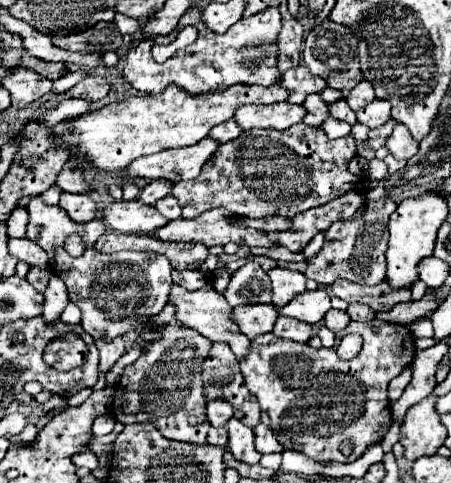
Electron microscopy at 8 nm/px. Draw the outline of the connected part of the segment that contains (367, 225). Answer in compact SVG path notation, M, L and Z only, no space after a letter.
M386 200L380 206L372 206L366 202L350 220L334 222L326 230L326 240L314 258L308 260L306 278L316 280L322 286L330 286L336 278L346 278L358 284L378 284L386 274L386 246L388 246L388 230L386 222L388 216L394 212L394 202Z

